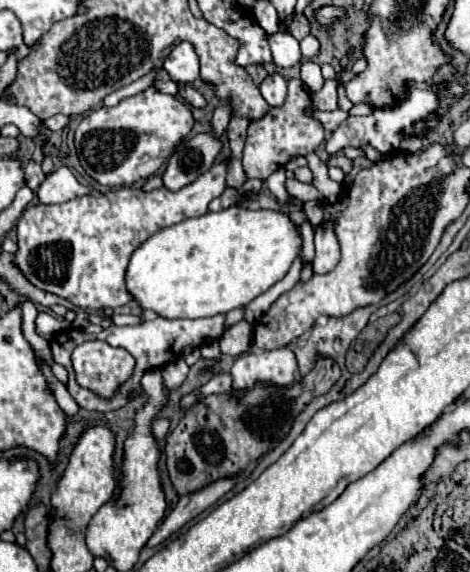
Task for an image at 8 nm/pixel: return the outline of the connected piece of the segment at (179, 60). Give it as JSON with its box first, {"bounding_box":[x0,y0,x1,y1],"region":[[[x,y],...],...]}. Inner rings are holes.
{"bounding_box":[163,42,199,84],"region":[[[179,42],[167,56],[163,68],[177,84],[191,84],[199,78],[199,58],[191,42]]]}

